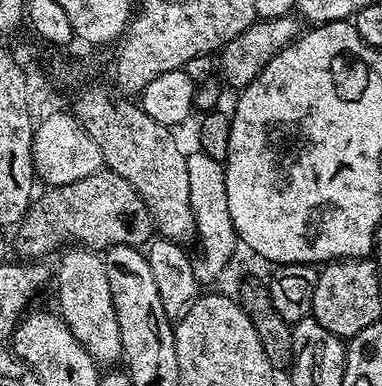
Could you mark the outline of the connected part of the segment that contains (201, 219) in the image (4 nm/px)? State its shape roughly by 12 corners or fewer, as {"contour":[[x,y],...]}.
{"contour":[[207,154],[187,155],[191,205],[209,285],[238,244],[227,208],[225,168]]}

